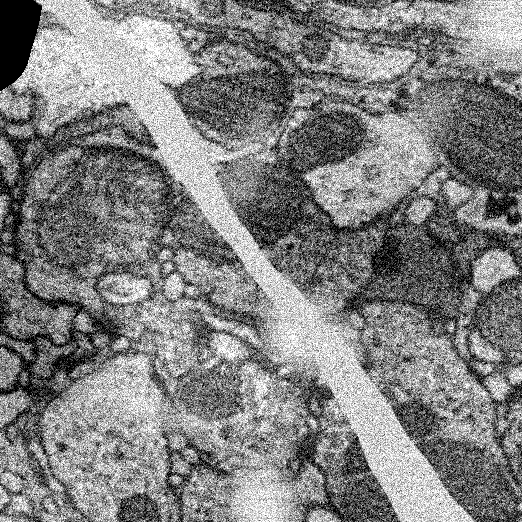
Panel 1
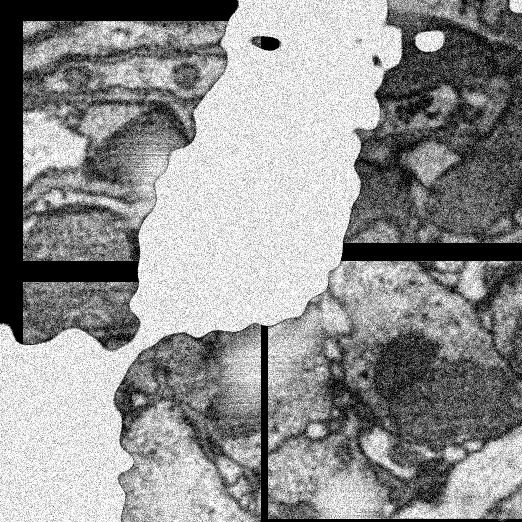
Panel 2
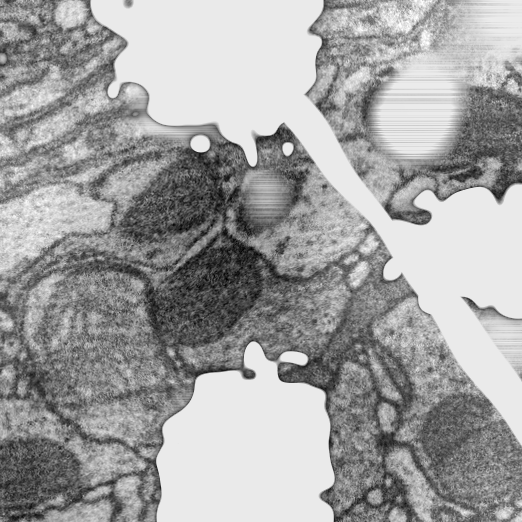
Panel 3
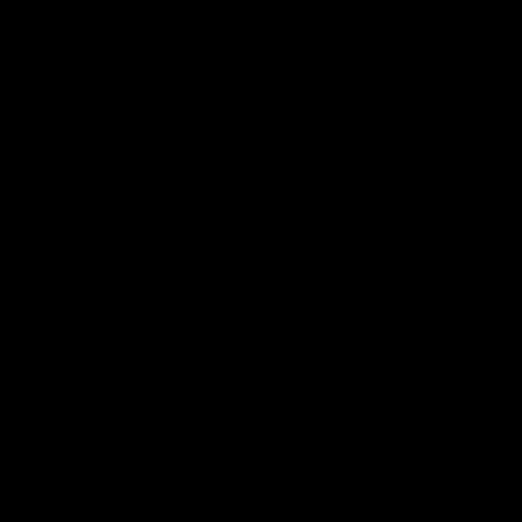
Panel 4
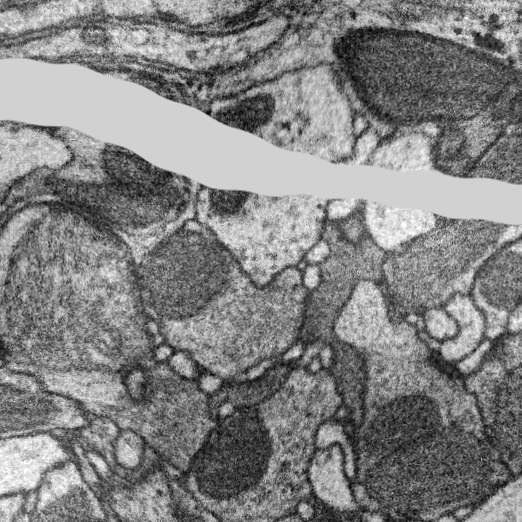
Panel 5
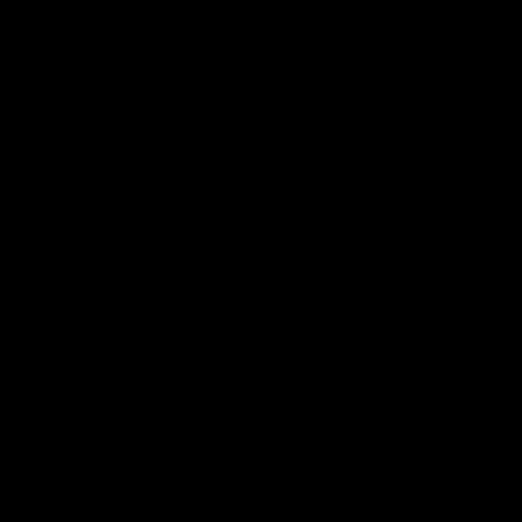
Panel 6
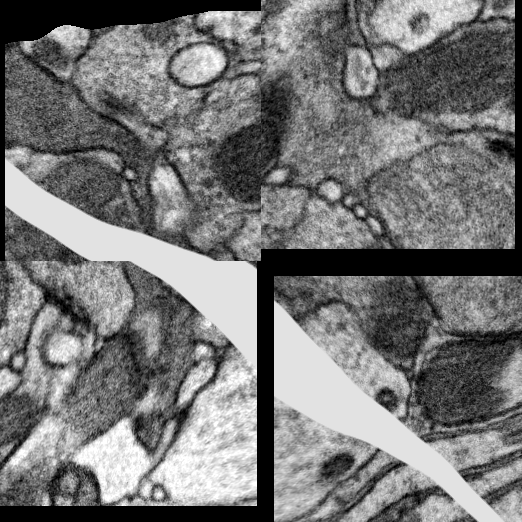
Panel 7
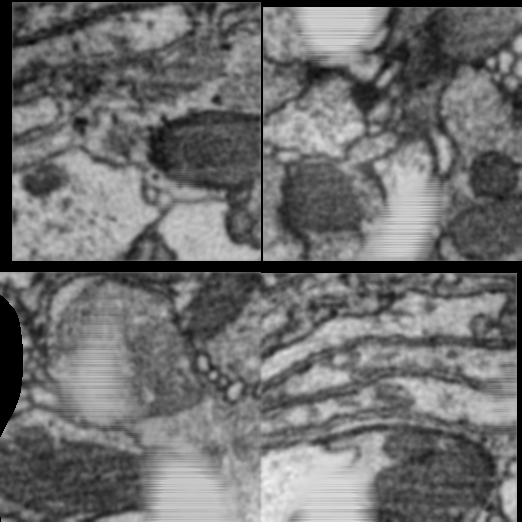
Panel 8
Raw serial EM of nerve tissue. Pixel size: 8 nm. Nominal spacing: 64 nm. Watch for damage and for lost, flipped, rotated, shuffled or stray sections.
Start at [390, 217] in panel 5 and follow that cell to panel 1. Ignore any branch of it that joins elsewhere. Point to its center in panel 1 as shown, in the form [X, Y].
[496, 266]

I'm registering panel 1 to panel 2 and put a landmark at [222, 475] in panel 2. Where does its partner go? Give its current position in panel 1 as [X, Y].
[166, 447]

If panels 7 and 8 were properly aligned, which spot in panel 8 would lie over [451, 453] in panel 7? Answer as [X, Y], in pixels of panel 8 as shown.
[466, 403]

